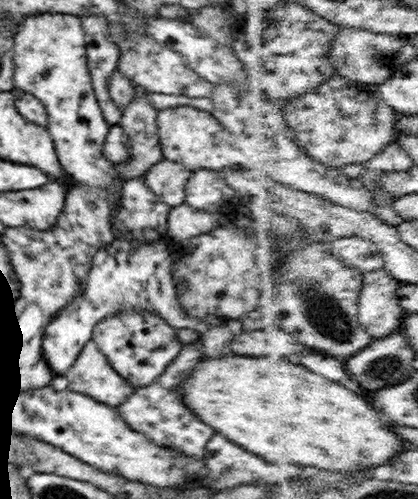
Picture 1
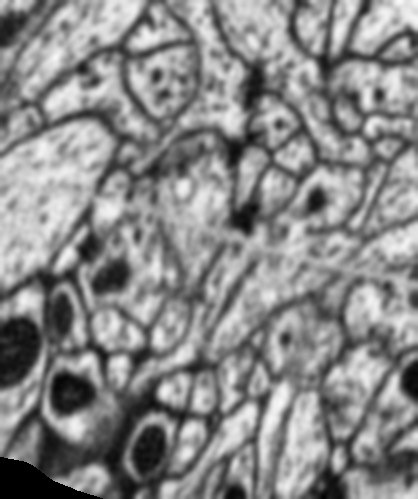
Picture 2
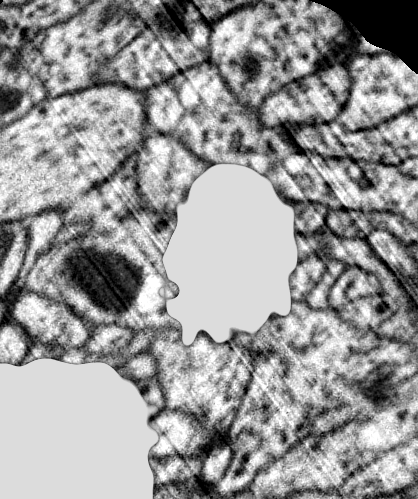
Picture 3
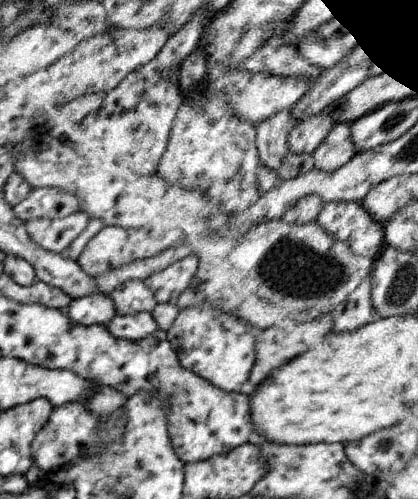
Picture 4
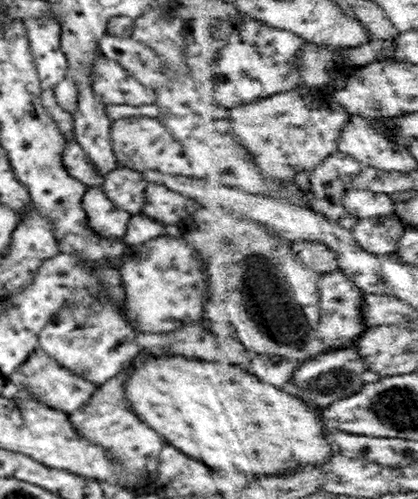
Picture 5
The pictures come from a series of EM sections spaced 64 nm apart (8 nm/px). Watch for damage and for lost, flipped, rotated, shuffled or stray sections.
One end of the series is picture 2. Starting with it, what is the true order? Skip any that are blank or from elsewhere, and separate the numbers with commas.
2, 1, 5, 4, 3

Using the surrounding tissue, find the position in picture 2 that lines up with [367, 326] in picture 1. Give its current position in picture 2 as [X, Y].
[101, 313]

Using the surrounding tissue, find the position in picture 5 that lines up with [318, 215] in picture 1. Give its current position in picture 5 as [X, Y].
[270, 220]

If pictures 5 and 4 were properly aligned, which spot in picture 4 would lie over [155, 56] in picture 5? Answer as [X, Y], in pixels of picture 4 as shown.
[62, 183]

